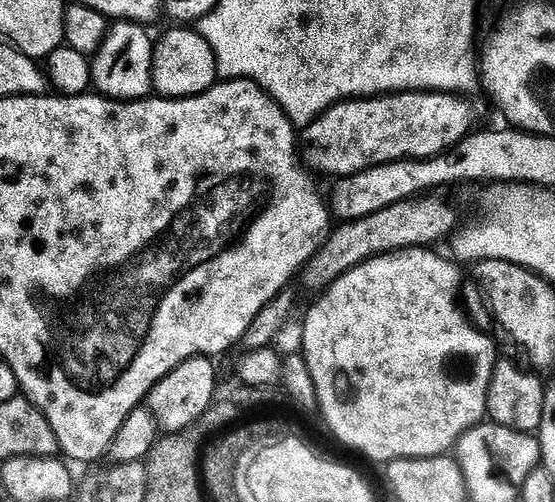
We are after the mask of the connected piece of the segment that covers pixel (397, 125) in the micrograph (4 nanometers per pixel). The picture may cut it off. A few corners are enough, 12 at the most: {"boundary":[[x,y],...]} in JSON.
{"boundary":[[443,92],[333,104],[303,163],[341,178],[443,155],[472,132]]}

